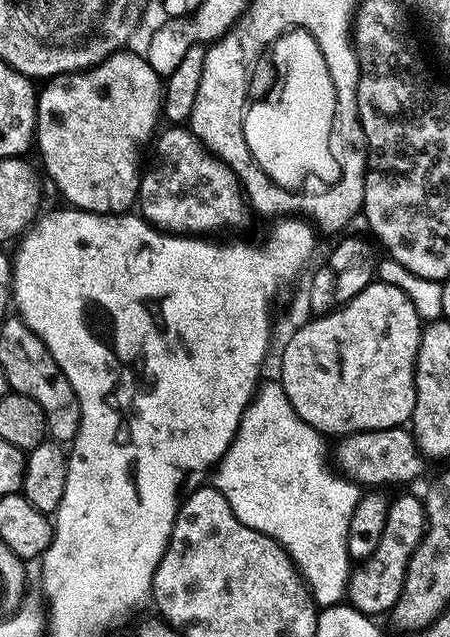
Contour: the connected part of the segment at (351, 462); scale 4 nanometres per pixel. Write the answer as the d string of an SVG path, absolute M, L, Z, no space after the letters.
M405 426L386 430L364 430L358 434L342 437L337 446L335 466L346 478L362 488L385 488L400 482L413 482L425 470L427 459L417 446L412 433Z

